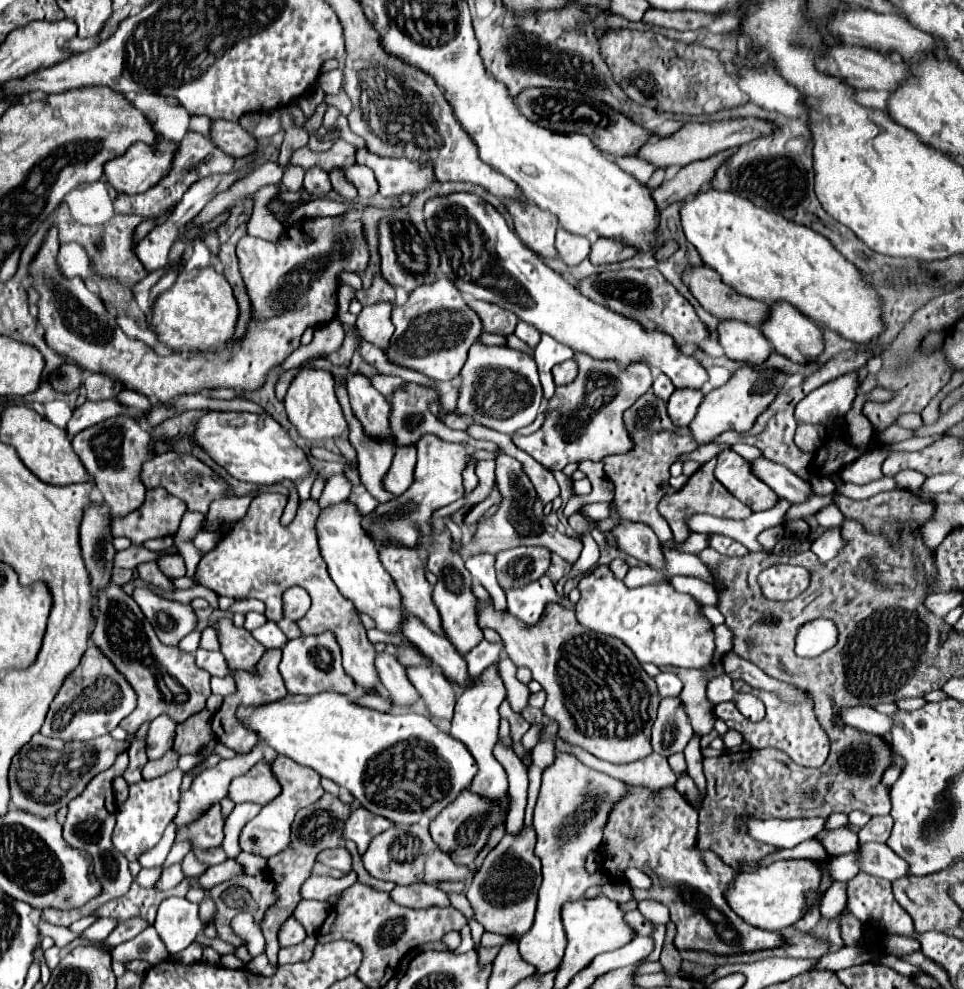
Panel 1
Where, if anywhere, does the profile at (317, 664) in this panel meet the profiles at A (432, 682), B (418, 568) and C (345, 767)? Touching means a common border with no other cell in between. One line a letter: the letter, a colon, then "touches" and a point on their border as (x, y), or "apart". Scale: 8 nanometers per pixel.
A: apart
B: apart
C: touches (319, 692)

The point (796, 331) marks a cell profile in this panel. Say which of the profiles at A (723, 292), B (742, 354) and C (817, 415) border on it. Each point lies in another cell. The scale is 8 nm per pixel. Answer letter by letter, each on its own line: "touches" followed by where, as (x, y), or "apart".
A: touches (767, 316)
B: touches (766, 338)
C: apart

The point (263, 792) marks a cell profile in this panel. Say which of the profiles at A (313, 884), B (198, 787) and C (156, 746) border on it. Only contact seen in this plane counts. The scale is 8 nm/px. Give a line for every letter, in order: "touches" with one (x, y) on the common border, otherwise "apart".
A: apart
B: touches (242, 774)
C: apart

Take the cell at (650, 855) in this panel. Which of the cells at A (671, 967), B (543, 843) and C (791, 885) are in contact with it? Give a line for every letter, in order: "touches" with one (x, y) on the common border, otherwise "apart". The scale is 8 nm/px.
A: touches (675, 935)
B: touches (610, 815)
C: touches (739, 914)

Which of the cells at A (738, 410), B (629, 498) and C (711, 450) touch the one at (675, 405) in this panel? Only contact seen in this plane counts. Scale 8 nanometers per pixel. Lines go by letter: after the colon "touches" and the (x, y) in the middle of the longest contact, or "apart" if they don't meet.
A: touches (696, 412)
B: touches (671, 420)
C: apart

